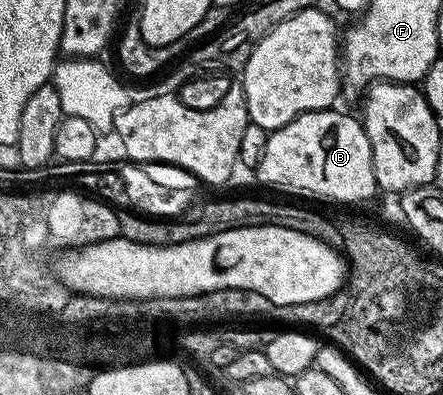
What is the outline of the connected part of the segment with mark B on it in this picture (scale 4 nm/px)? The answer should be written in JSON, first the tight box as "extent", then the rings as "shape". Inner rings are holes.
{"extent":[257,108,377,202],"shape":[[[339,108],[310,110],[279,130],[270,131],[265,144],[265,156],[261,156],[257,173],[267,186],[276,186],[279,190],[296,190],[299,194],[308,194],[311,198],[328,198],[331,202],[363,202],[377,194],[369,136],[358,117],[350,118],[342,114]]]}

